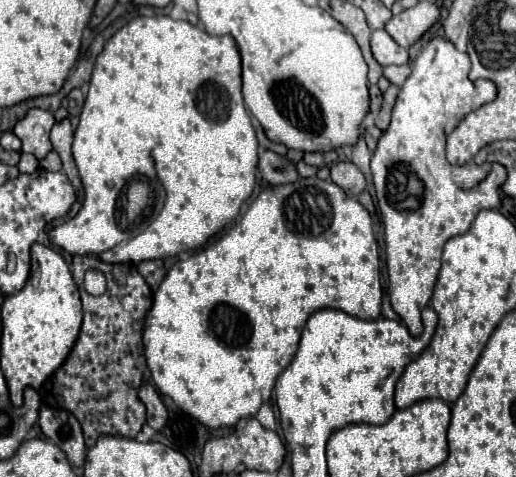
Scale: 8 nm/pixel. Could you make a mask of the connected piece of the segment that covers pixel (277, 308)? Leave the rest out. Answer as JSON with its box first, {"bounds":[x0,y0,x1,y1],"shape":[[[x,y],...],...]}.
{"bounds":[142,177,382,429],"shape":[[[308,177],[308,179],[298,179],[294,183],[288,183],[288,185],[270,185],[254,199],[254,203],[250,205],[246,215],[234,227],[230,227],[218,241],[204,247],[202,251],[192,253],[186,261],[174,263],[172,269],[166,273],[164,281],[160,283],[158,291],[154,293],[152,309],[148,311],[144,321],[142,337],[146,363],[150,367],[150,373],[152,373],[152,379],[156,383],[158,391],[162,395],[170,397],[184,413],[188,413],[190,417],[198,419],[202,425],[212,427],[212,429],[232,427],[242,417],[254,417],[258,413],[260,405],[270,399],[270,393],[274,389],[278,375],[290,365],[290,361],[298,349],[300,333],[302,333],[306,319],[314,311],[324,309],[324,307],[332,307],[332,309],[346,311],[348,315],[354,315],[358,319],[378,319],[381,314],[382,297],[378,245],[374,239],[370,213],[360,205],[360,201],[346,195],[330,179],[324,181],[318,177]]]}

